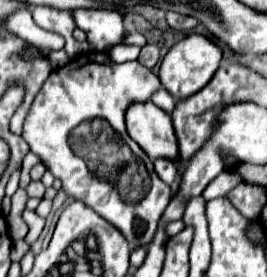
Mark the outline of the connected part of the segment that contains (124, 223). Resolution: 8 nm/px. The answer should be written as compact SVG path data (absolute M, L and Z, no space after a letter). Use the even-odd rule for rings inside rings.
M87 52L75 60L71 60L67 66L57 68L49 74L45 80L43 88L33 100L33 106L25 118L23 124L23 138L29 144L31 152L41 158L45 168L63 182L63 192L69 198L83 200L87 206L91 206L95 212L99 212L105 220L109 220L113 226L117 226L129 240L131 248L135 246L147 246L153 240L153 234L157 230L157 222L167 208L171 200L171 190L169 186L153 172L153 162L145 152L131 142L131 138L125 132L125 110L133 102L147 102L155 90L161 88L159 78L149 70L143 68L137 60L135 62L125 62L125 64L115 64L109 60L107 54L95 54ZM93 118L103 118L107 120L119 136L127 142L127 146L133 150L135 156L139 156L147 168L149 168L149 178L151 178L151 190L145 194L143 200L139 202L125 202L117 188L109 184L107 180L97 180L83 158L77 158L69 146L69 132L81 124L83 120L93 120Z

